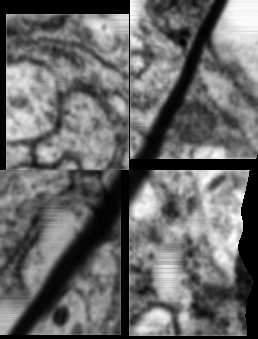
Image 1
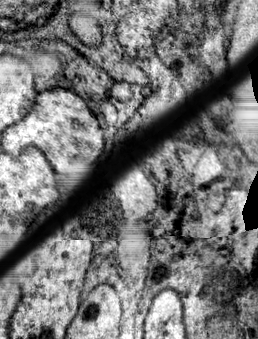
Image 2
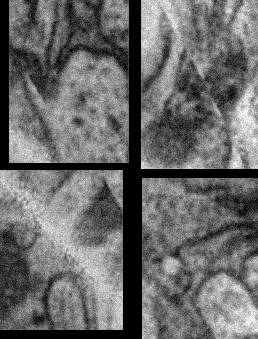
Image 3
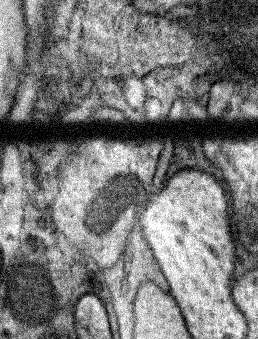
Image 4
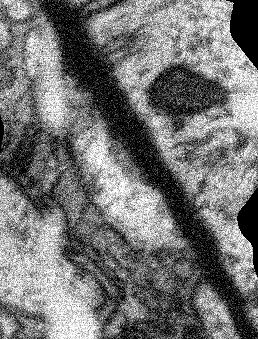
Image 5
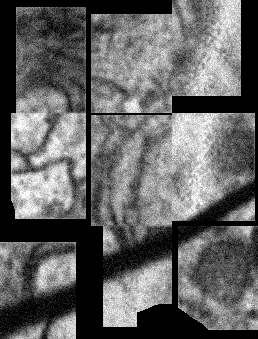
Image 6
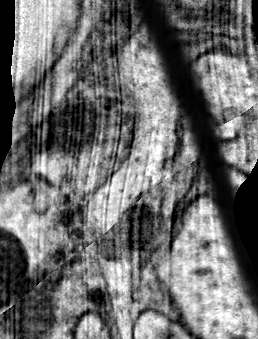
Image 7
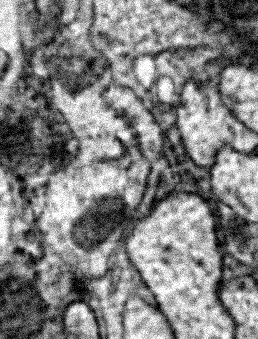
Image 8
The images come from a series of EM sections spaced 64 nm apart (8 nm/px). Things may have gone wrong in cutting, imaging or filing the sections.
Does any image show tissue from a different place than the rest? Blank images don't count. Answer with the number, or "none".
5

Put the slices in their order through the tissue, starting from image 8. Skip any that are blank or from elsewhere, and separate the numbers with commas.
8, 4, 6, 3, 7, 2, 1

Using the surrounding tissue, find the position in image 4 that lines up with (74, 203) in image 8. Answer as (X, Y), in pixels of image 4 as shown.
(86, 186)

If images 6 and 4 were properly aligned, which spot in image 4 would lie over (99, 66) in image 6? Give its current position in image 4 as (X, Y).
(168, 51)

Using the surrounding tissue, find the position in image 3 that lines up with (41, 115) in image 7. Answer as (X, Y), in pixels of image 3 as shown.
(147, 124)

